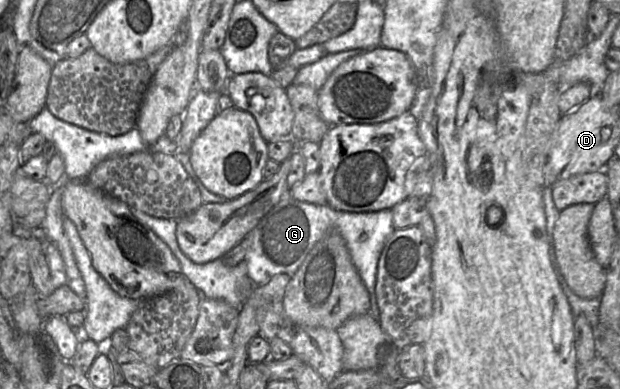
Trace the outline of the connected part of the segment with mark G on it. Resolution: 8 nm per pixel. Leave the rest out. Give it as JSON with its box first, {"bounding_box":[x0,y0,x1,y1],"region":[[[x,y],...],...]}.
{"bounding_box":[244,195,395,321],"region":[[[290,195],[284,196],[278,204],[272,207],[260,219],[258,224],[245,237],[249,241],[249,248],[244,259],[248,277],[255,286],[265,285],[273,276],[281,273],[289,274],[292,278],[311,249],[332,230],[337,231],[343,237],[353,264],[368,290],[370,296],[370,314],[379,321],[379,309],[375,295],[377,267],[387,238],[395,230],[392,209],[384,209],[376,212],[337,211],[328,205],[302,202],[292,198]]]}

